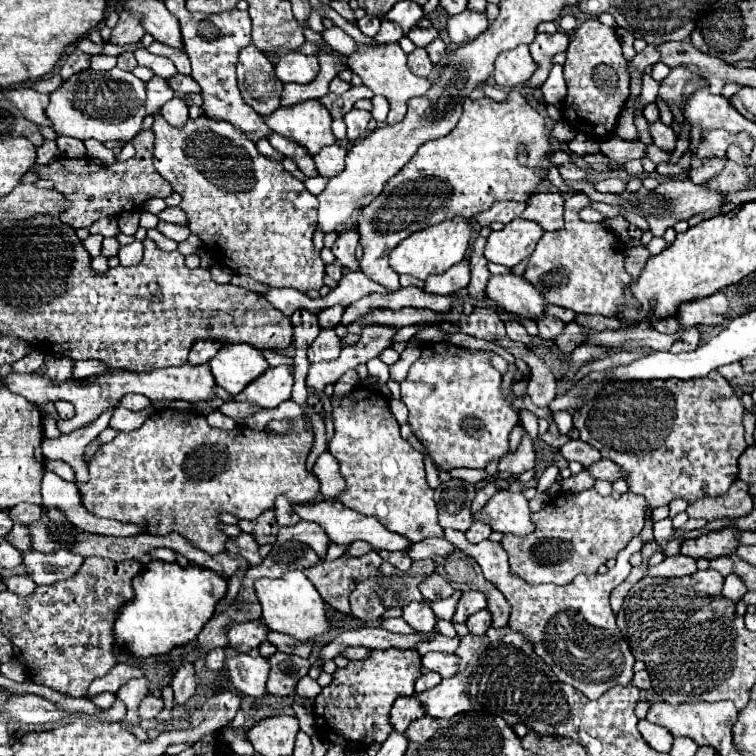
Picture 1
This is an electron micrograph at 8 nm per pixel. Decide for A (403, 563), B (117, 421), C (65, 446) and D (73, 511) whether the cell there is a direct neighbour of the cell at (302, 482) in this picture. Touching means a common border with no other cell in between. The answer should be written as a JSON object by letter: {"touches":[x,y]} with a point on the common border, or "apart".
{"A":"apart","B":{"touches":[137,427]},"C":{"touches":[88,473]},"D":{"touches":[105,517]}}

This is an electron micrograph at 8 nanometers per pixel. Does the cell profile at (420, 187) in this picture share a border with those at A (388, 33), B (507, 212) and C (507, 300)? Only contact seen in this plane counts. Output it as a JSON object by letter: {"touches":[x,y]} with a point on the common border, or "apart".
{"A":"apart","B":{"touches":[499,201]},"C":"apart"}

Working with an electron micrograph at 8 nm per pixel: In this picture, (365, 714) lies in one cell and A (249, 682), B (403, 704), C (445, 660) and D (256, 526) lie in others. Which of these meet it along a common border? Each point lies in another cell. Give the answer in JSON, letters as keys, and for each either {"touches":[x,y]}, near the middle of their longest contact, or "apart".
{"A":"apart","B":{"touches":[392,706]},"C":{"touches":[422,663]},"D":"apart"}

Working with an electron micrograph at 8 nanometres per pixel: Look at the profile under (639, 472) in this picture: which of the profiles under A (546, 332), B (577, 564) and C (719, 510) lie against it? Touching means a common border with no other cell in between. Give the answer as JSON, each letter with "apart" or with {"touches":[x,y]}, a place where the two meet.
{"A":"apart","B":{"touches":[646,509]},"C":{"touches":[717,495]}}

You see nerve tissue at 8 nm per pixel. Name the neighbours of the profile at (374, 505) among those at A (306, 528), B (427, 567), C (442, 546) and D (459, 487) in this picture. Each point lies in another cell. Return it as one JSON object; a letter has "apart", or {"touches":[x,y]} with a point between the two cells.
{"A":"apart","B":"apart","C":{"touches":[427,537]},"D":{"touches":[437,511]}}

